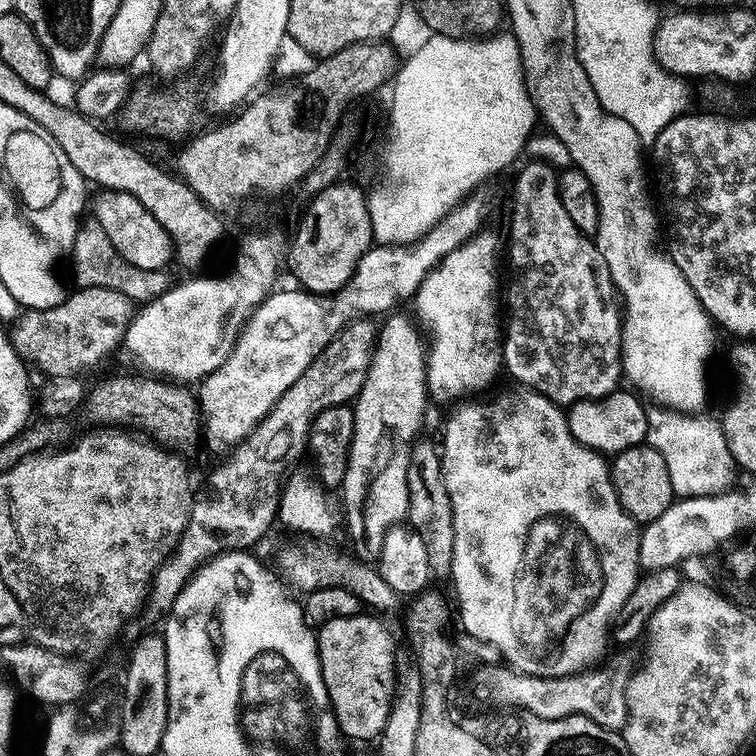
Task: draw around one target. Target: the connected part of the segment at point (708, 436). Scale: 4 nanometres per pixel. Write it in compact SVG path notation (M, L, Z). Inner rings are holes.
M663 406L648 408L648 426L646 442L657 449L666 461L673 493L681 499L690 497L714 496L727 491L733 484L734 474L738 472L738 465L730 454L729 444L726 442L724 427L719 419L712 419L705 414L691 414L674 411Z

